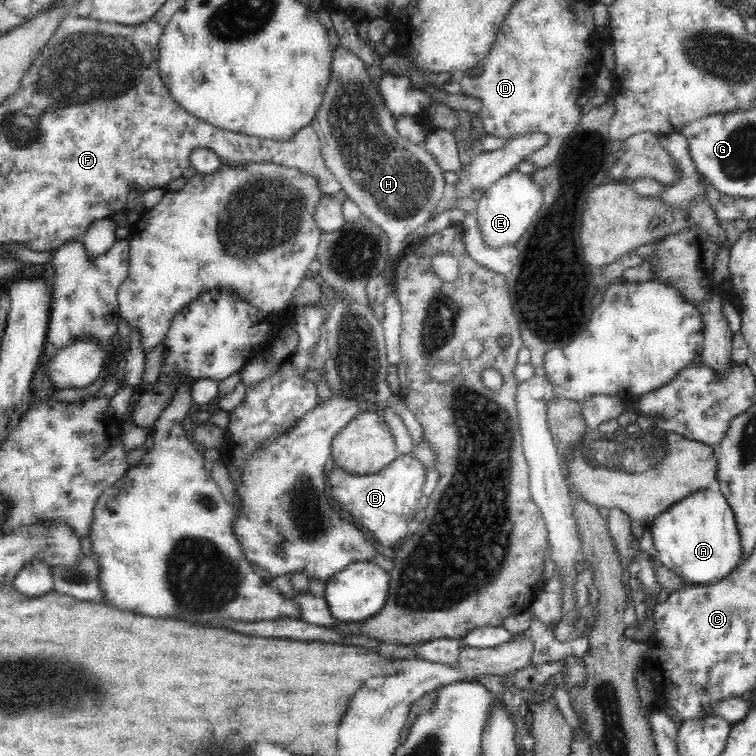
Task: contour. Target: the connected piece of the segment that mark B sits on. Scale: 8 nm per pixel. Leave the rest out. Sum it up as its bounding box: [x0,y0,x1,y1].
[328,454,424,550]

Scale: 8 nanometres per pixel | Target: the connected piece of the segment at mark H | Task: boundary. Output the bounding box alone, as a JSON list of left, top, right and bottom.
[311,46,447,260]

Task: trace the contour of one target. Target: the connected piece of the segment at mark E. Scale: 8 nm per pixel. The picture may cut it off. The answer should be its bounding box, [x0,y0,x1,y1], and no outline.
[474,170,542,249]

